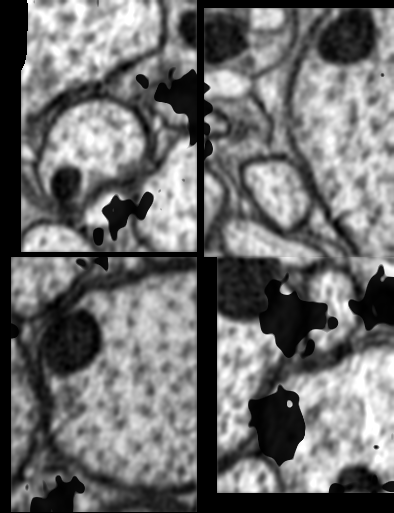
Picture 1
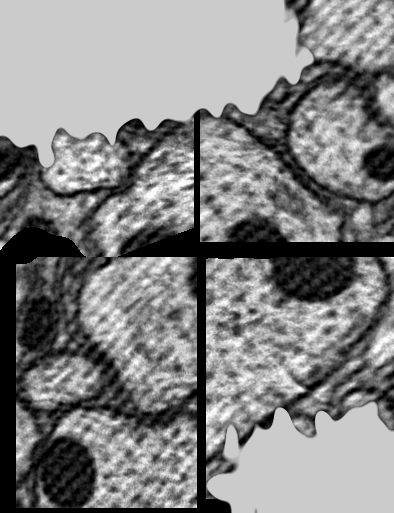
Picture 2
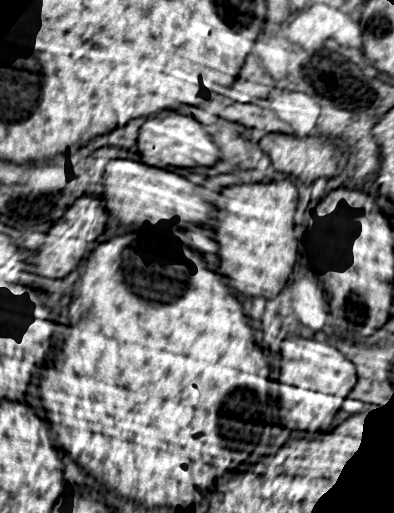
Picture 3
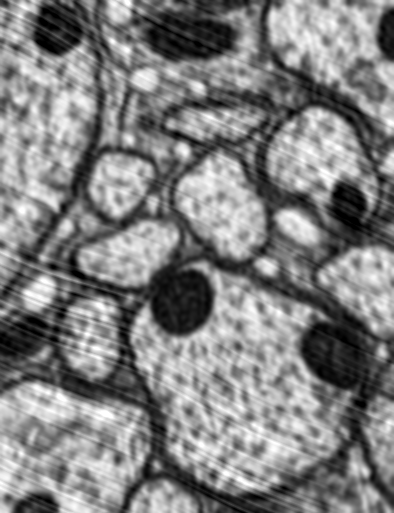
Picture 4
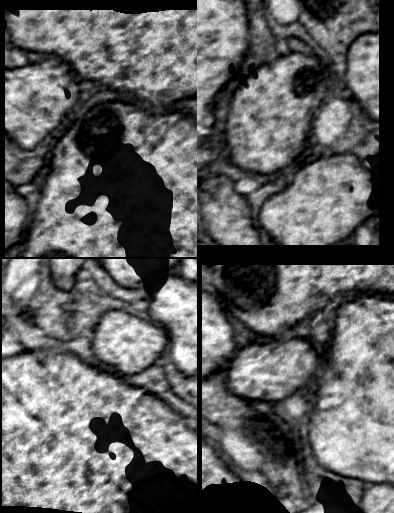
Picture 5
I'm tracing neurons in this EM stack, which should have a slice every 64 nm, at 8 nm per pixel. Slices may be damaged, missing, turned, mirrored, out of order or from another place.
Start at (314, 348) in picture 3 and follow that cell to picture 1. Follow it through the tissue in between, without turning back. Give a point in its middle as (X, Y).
(45, 261)

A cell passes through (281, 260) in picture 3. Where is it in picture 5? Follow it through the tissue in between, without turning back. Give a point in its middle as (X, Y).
(327, 199)

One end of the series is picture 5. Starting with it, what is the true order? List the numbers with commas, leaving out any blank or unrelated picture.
5, 3, 1, 2, 4

